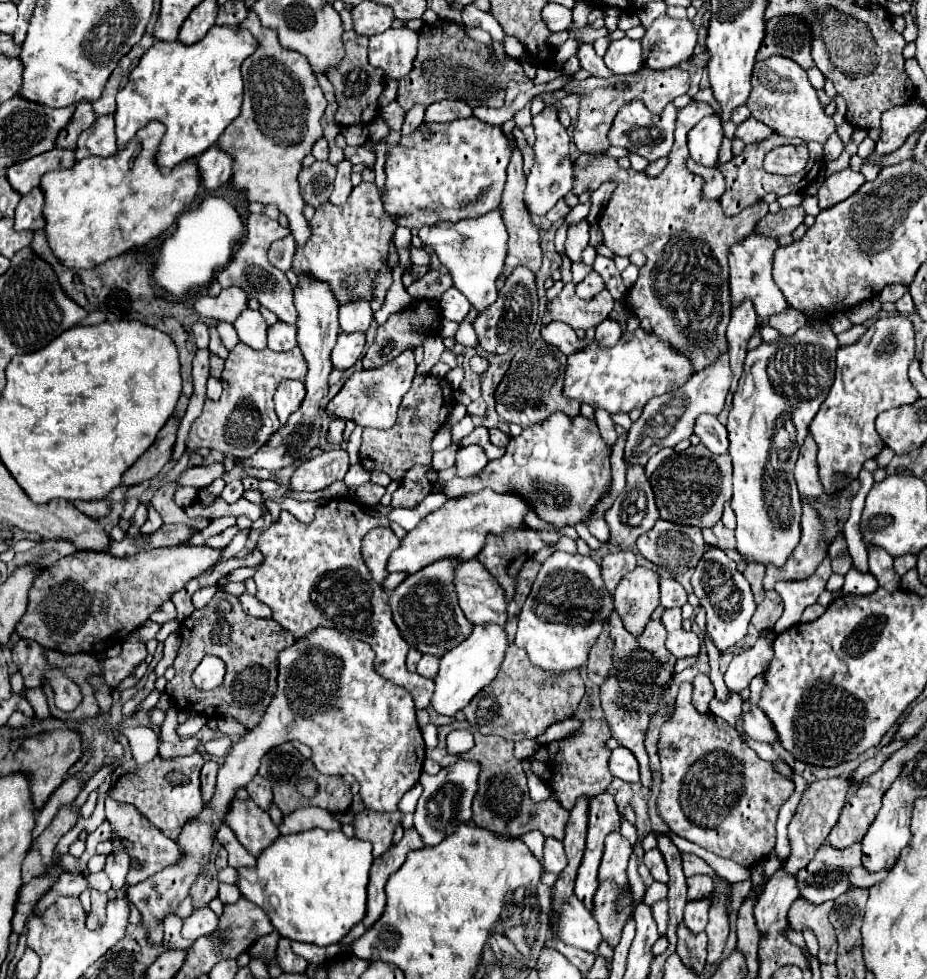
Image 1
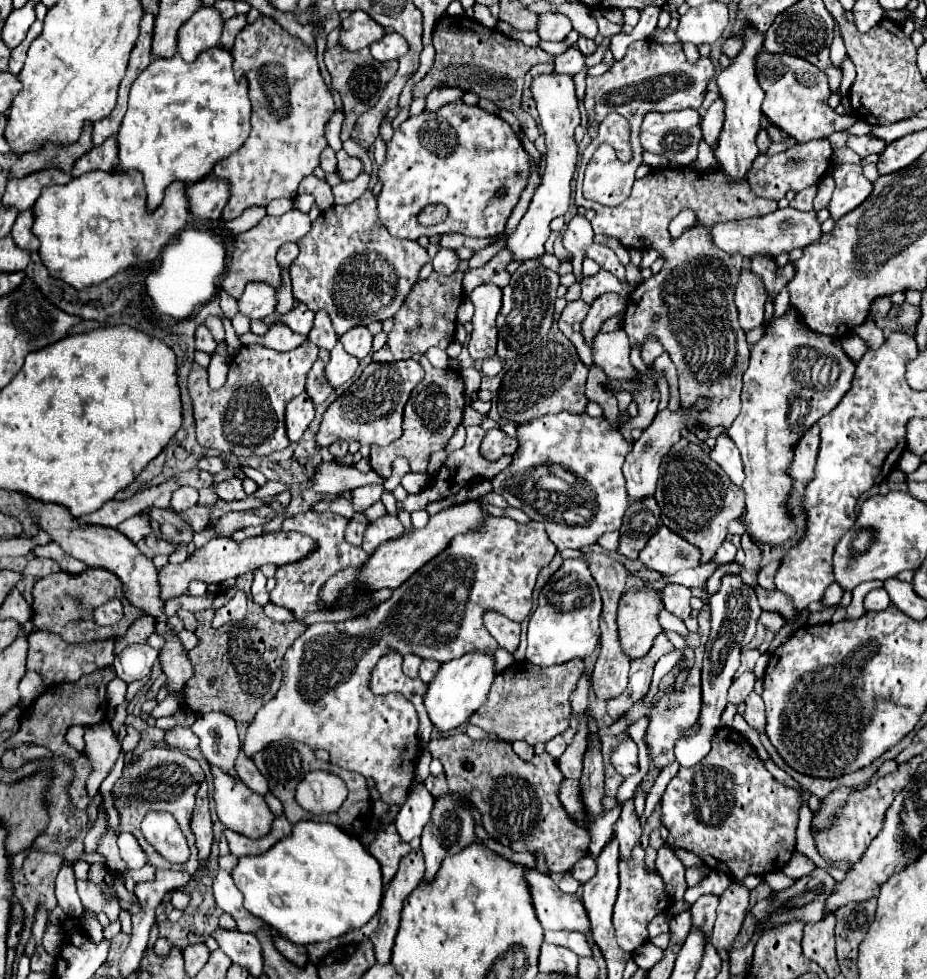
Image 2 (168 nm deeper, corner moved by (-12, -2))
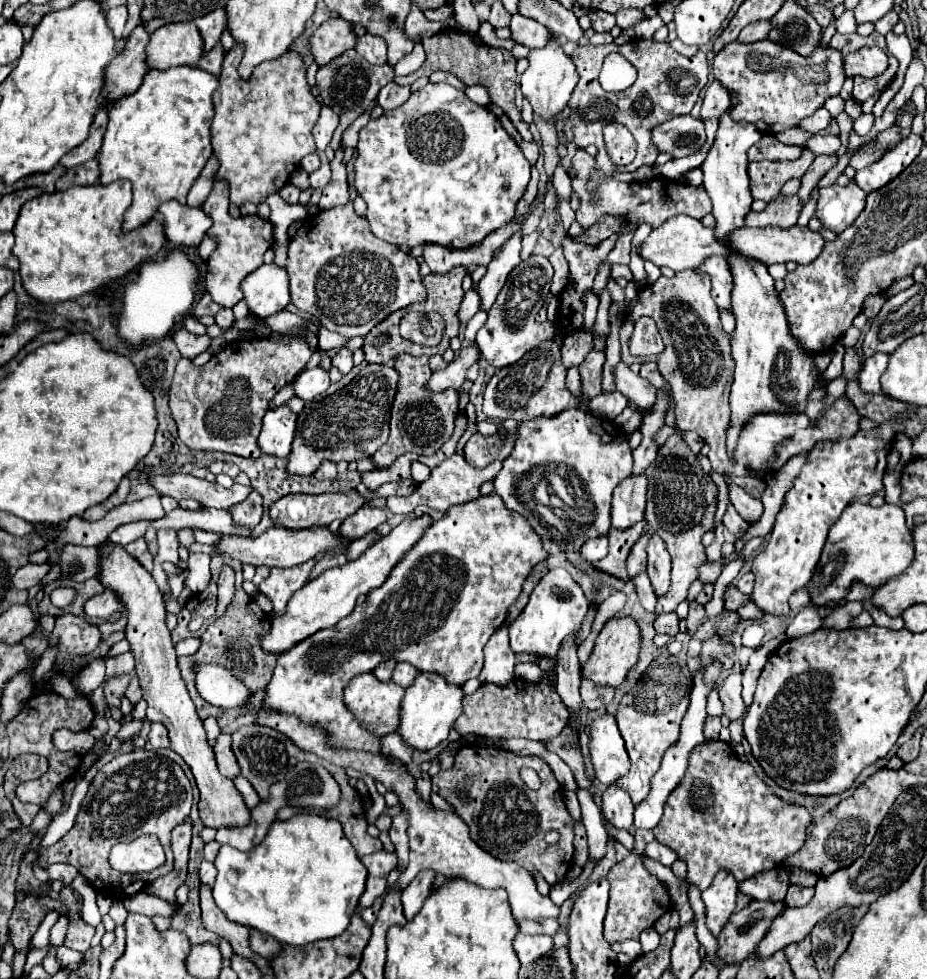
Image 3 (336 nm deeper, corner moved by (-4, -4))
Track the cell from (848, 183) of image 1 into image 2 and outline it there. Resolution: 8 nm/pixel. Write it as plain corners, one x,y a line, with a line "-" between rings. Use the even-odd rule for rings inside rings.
849,163
835,165
831,175
835,179
835,191
827,209
833,219
839,219
871,195
871,181
863,175
861,165

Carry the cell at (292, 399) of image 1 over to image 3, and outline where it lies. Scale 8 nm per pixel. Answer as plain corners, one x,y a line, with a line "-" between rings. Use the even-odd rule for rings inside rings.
287,405
277,407
275,411
265,413
263,417
263,429
257,437
257,445
261,453
273,455
273,457
287,457
289,445
293,441
297,415
287,409

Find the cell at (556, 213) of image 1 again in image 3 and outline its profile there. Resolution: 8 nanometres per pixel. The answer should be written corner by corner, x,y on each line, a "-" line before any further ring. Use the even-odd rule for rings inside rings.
537,231
531,233
531,235
525,235
525,237
521,239
521,259
527,259
527,257
531,255
537,239
539,239
539,233
537,233

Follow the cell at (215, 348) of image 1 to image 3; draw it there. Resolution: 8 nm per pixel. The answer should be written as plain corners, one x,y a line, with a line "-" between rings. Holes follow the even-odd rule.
187,315
183,319
183,329
187,329
189,333
195,333
195,335
205,335
205,327
193,315

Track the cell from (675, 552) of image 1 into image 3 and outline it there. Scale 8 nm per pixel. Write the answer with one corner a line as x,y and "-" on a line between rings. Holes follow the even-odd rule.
641,535
639,541
631,547
629,557
627,557
627,571
629,571
629,575
635,575
635,573
647,569
647,553
645,553
647,541
649,541
649,537

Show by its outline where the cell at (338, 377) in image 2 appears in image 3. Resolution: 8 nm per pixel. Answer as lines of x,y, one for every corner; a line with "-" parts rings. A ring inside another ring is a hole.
321,367
307,369
301,375
297,375
291,381
291,385
293,385
295,397
299,397
303,401
311,401
317,395
321,395
321,393
327,391
327,387
329,387
329,373
323,371

